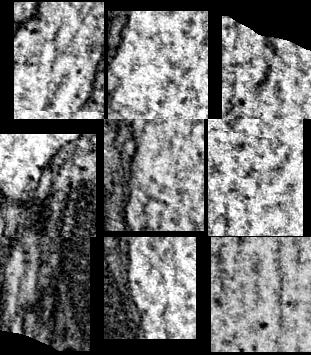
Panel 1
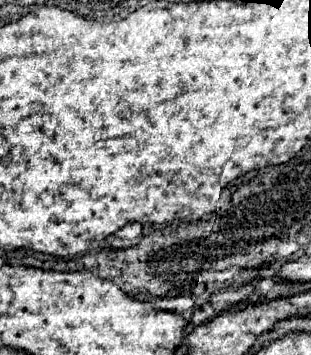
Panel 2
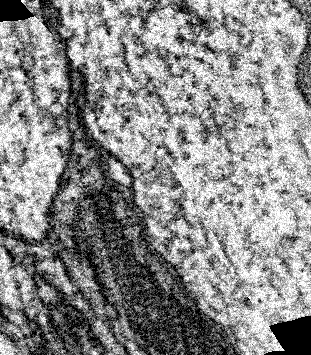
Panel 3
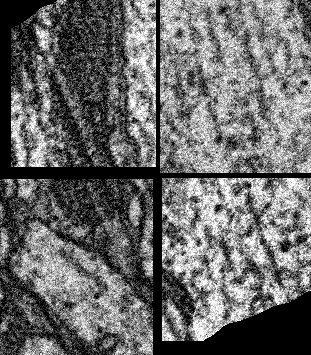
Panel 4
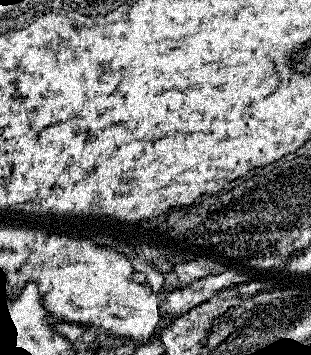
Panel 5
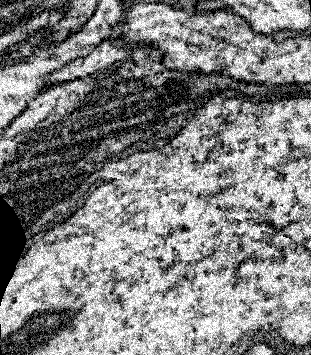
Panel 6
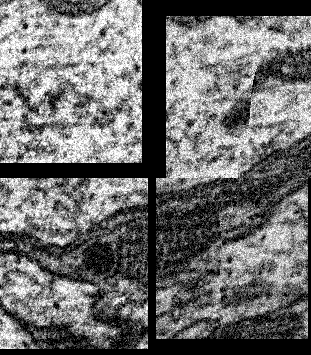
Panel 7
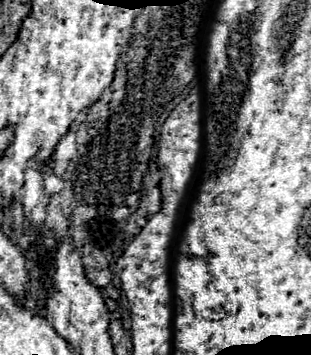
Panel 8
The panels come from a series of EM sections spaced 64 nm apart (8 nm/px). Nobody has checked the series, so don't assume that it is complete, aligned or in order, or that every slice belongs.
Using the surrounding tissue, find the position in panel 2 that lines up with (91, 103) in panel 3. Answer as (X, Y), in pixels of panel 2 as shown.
(51, 245)

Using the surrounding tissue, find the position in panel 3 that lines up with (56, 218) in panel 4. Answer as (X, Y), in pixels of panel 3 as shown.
(57, 218)

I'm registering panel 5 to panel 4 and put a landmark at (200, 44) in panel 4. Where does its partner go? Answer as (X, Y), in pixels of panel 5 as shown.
(234, 92)

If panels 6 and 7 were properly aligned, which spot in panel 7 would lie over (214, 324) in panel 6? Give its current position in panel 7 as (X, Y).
(118, 28)

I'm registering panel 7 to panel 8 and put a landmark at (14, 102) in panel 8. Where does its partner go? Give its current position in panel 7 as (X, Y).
(235, 295)

